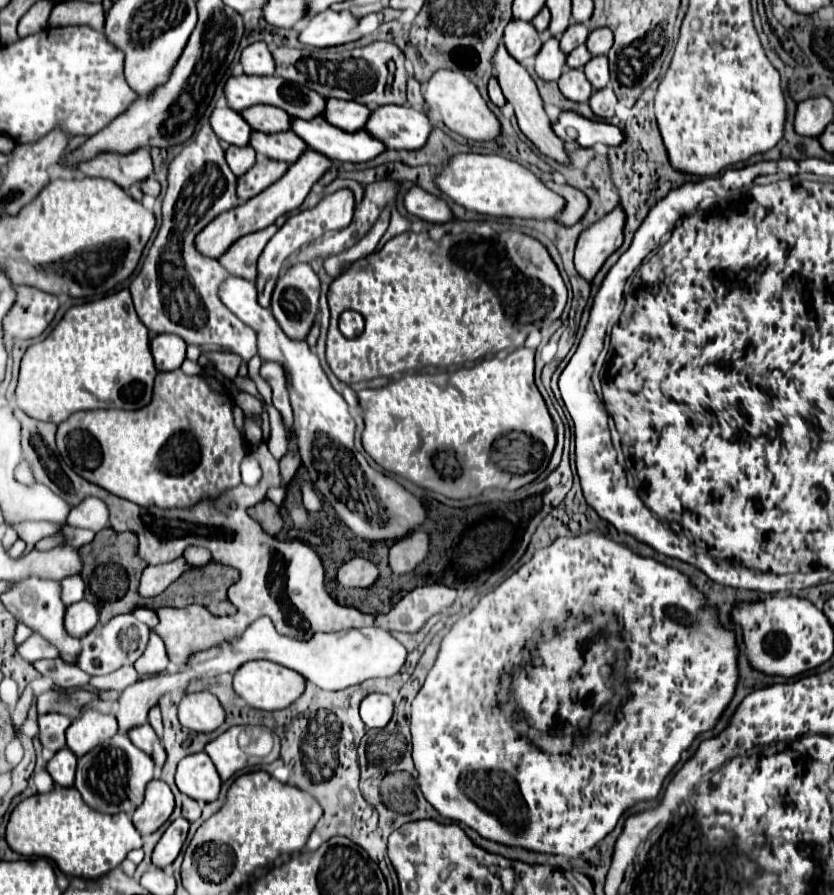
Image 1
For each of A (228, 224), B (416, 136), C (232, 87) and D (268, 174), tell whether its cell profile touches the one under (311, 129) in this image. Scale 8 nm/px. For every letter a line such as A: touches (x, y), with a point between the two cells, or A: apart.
A: touches (321, 153)
B: touches (375, 137)
C: touches (304, 119)
D: apart

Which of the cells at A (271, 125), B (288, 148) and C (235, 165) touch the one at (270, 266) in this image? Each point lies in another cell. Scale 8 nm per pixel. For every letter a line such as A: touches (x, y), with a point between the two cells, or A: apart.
A: apart
B: apart
C: apart

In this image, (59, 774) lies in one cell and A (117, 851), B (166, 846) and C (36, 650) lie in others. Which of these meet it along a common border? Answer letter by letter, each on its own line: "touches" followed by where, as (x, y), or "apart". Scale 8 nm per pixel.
A: touches (62, 785)
B: apart
C: apart

